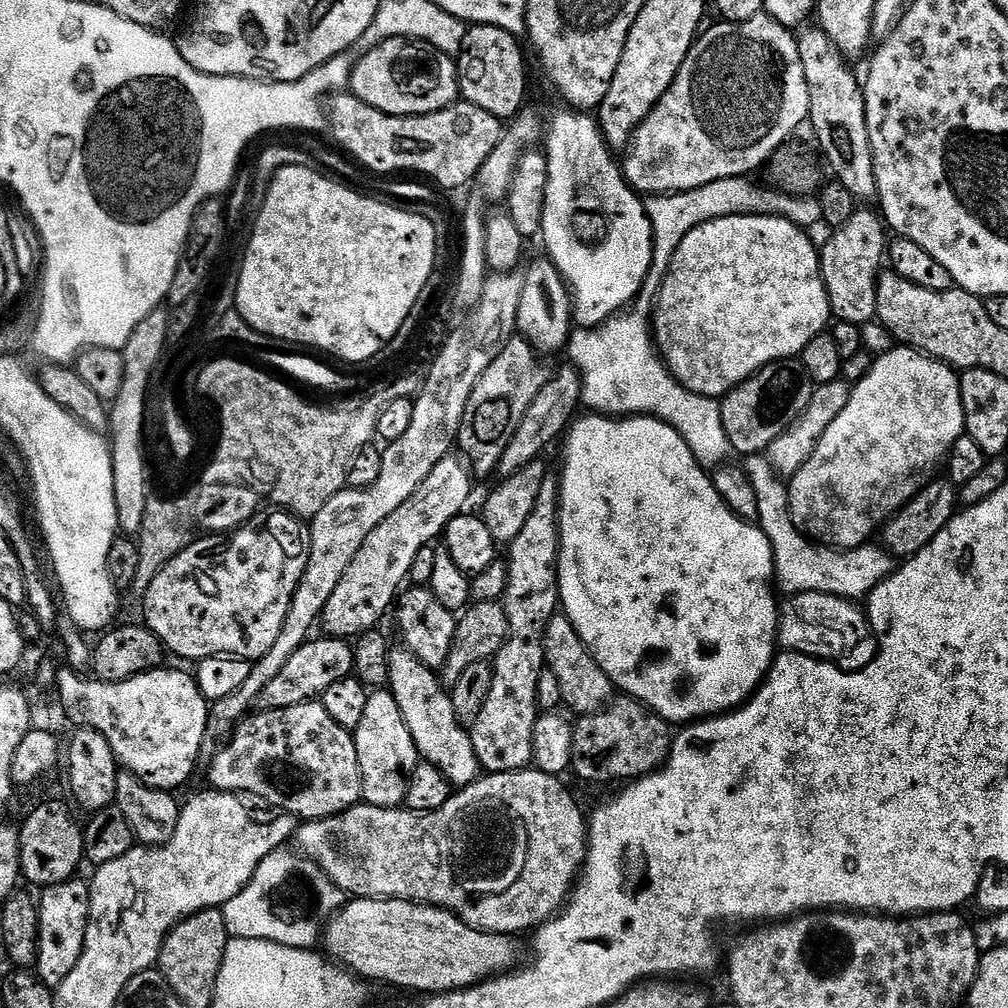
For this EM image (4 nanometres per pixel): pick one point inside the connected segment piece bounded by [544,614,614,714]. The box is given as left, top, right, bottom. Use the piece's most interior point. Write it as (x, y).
(586, 688)

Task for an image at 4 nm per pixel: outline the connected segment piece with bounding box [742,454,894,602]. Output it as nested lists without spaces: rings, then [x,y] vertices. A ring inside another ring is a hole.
[[[760,454],[749,455],[745,460],[748,461],[743,461],[742,467],[750,482],[754,482],[754,494],[758,494],[758,526],[772,547],[774,580],[781,593],[821,592],[827,596],[842,596],[846,600],[860,602],[887,576],[892,575],[894,560],[883,547],[861,546],[841,550],[809,540],[794,526],[788,509],[788,484],[776,475],[772,463]]]

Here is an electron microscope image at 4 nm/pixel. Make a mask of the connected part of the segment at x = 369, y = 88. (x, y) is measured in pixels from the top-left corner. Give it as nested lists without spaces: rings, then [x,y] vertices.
[[[397,38],[382,42],[359,57],[352,67],[351,95],[391,116],[421,116],[457,103],[460,96],[458,64],[434,46]]]

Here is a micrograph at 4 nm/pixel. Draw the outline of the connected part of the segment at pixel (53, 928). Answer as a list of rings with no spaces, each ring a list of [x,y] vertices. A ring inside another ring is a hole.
[[[73,878],[61,884],[49,884],[38,896],[40,910],[40,953],[34,965],[35,975],[50,989],[57,989],[60,983],[78,966],[86,942],[88,911],[90,910],[90,888],[80,878]]]

